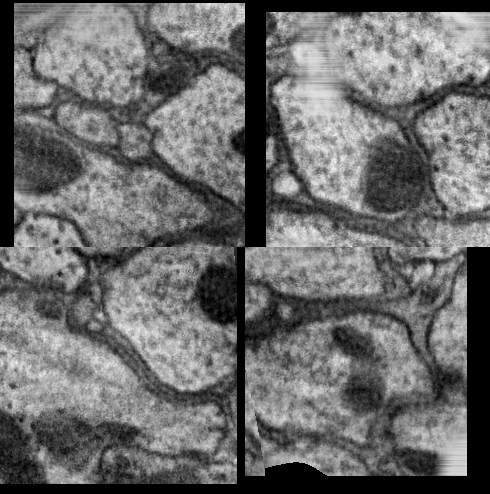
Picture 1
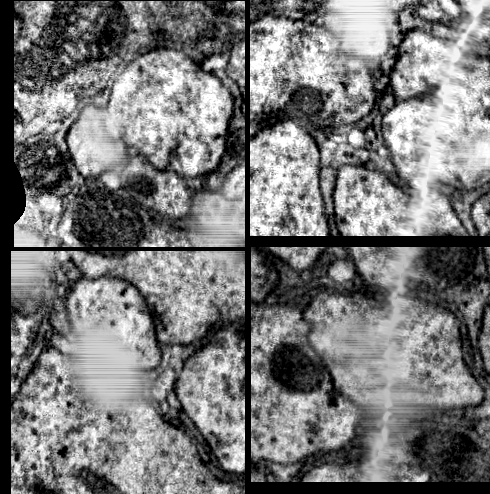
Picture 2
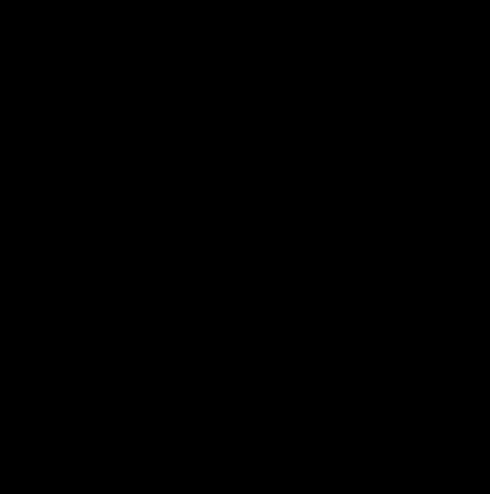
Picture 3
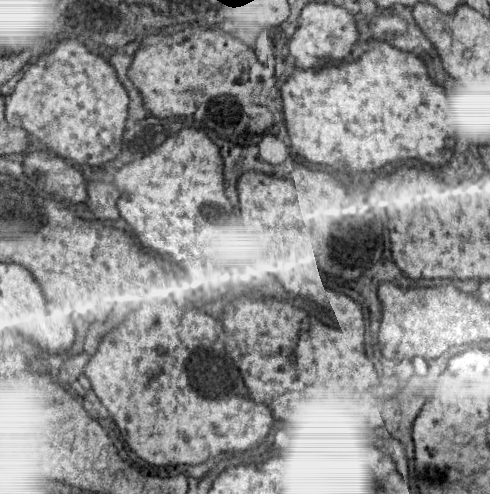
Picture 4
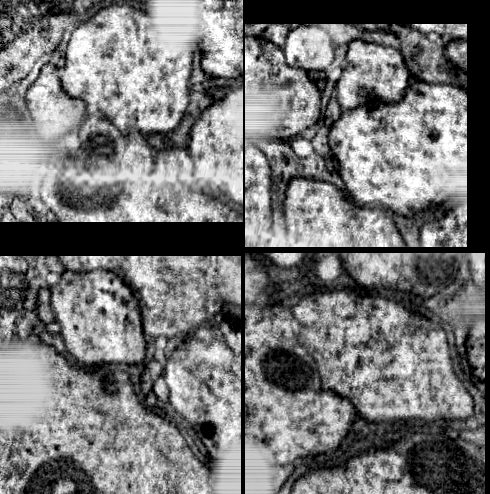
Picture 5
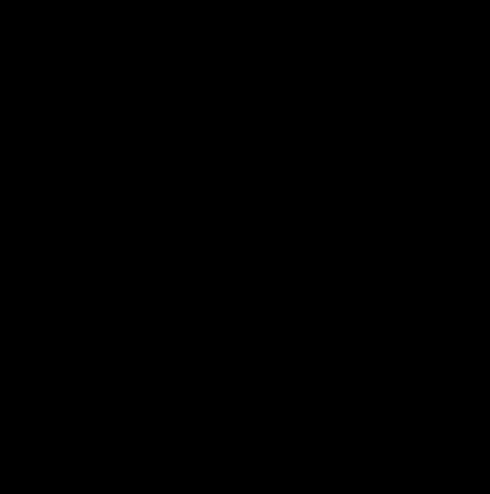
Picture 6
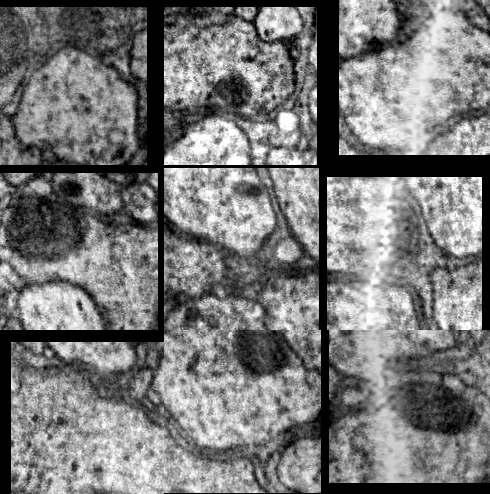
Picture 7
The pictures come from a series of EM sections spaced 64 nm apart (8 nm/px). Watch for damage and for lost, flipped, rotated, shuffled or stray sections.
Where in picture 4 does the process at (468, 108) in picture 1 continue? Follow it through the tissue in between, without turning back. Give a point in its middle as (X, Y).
(443, 224)

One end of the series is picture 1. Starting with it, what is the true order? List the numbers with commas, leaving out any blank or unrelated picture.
1, 4, 7, 2, 5

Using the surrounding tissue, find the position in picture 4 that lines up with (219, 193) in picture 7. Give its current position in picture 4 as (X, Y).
(188, 212)

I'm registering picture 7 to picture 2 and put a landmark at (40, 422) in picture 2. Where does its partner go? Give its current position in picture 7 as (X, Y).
(28, 440)

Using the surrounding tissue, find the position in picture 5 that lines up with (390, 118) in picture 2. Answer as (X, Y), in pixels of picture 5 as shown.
(335, 127)

